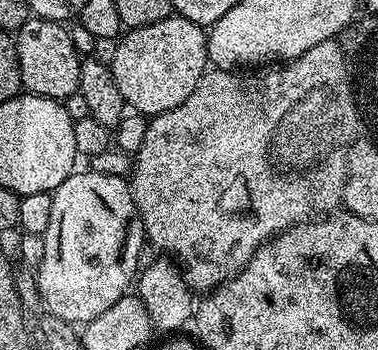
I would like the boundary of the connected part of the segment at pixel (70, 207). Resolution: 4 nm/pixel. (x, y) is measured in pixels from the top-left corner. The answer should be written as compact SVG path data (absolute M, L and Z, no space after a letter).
M89 169L77 170L66 177L66 181L51 192L51 197L50 225L46 225L43 233L42 261L34 268L38 293L54 317L62 317L62 321L73 325L83 325L106 313L114 301L129 294L137 278L135 255L141 240L138 238L140 227L136 220L136 202L132 200L132 189L125 176L110 176Z

